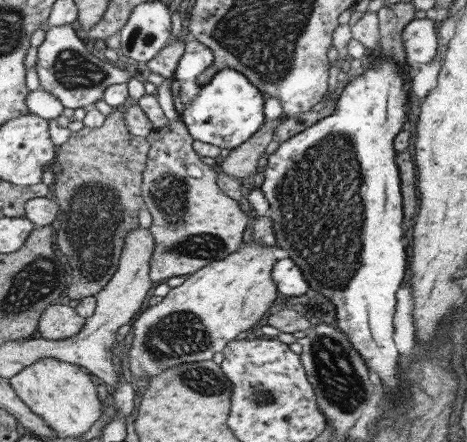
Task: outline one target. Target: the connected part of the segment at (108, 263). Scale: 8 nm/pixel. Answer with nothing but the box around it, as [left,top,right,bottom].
[50,109,148,301]

